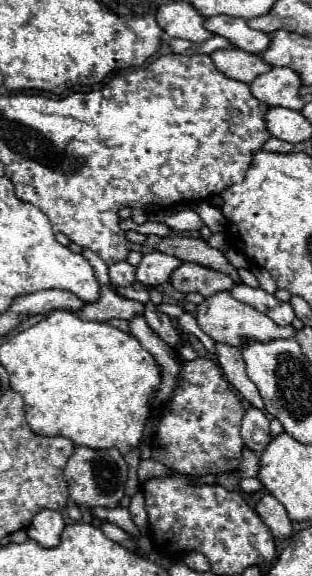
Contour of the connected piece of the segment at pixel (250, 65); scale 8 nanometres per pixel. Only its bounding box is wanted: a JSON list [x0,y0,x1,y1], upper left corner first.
[211,47,271,83]

